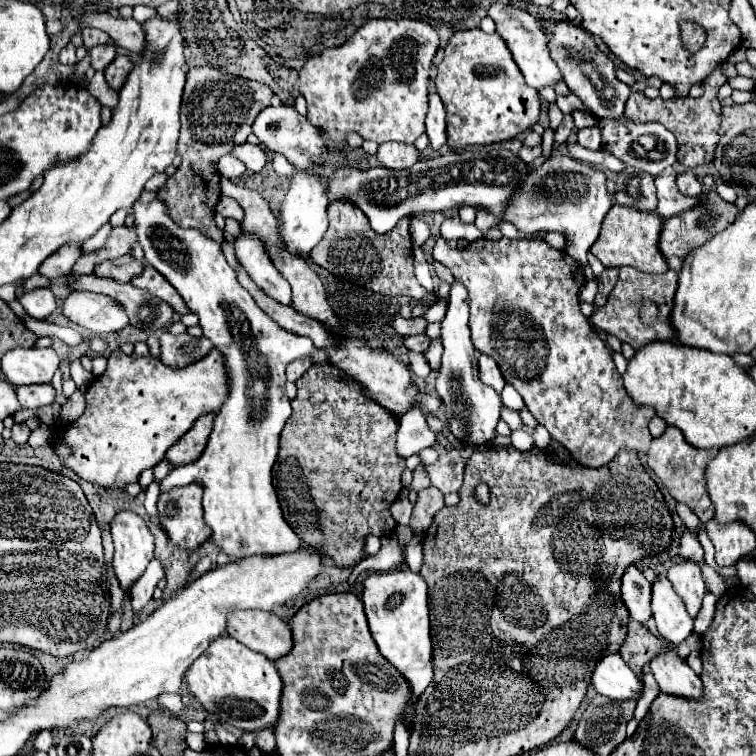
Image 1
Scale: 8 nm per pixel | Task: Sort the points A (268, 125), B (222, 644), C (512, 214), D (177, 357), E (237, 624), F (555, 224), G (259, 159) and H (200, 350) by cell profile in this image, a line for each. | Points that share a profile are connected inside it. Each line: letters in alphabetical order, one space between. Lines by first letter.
A
B
C F
D H
E
G

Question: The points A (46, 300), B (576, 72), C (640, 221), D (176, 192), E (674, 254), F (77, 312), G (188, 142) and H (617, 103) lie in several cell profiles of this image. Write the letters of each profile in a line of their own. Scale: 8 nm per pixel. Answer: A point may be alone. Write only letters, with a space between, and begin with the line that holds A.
A
B H
C
D G
E
F

